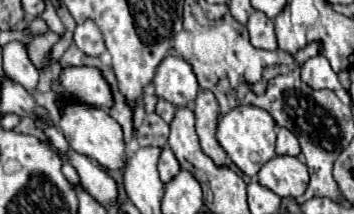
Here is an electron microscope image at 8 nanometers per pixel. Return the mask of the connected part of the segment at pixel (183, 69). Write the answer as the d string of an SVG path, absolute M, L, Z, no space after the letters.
M177 56L163 58L159 70L155 72L153 84L157 96L171 102L175 108L193 104L199 94L199 84L191 66Z

